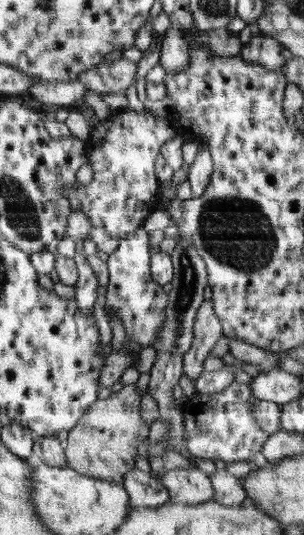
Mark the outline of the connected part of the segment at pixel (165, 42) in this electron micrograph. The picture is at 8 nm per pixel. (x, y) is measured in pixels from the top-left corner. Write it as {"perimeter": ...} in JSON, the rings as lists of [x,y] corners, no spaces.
{"perimeter":[[[171,21],[169,28],[163,34],[157,63],[166,73],[178,73],[191,67],[190,45],[183,33],[180,24]]]}

